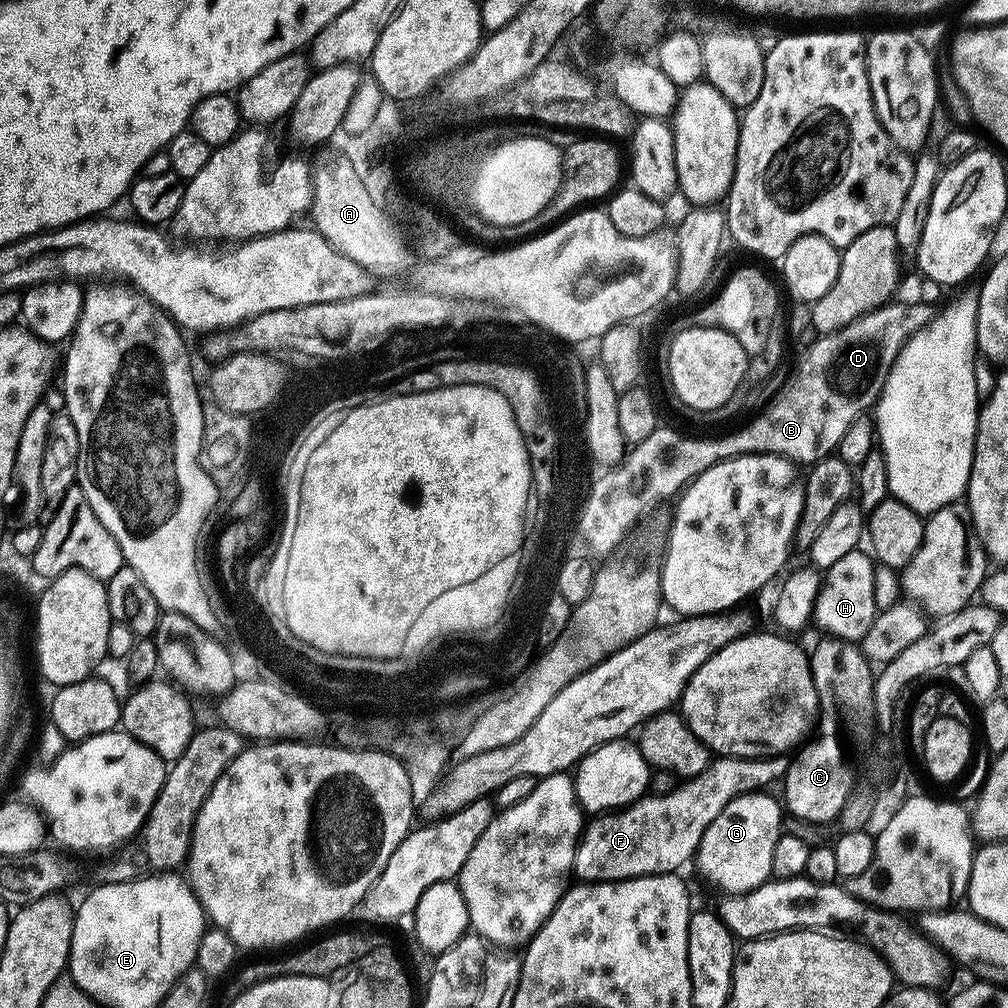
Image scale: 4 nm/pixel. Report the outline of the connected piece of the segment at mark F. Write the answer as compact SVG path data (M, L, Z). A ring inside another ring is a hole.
M773 754L767 758L749 758L747 756L721 756L709 759L707 767L701 769L696 776L689 776L683 782L677 783L671 792L661 796L645 795L628 805L623 810L613 810L600 814L596 820L583 829L576 845L575 875L580 878L591 878L596 882L606 880L631 880L634 876L654 876L657 874L672 874L684 863L693 859L694 853L700 847L702 834L722 814L722 810L735 796L743 796L749 792L767 789L767 784L779 781L788 772L789 757L784 754Z

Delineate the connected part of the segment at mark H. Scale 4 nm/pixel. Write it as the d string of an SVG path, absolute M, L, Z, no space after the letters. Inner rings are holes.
M857 550L838 558L834 566L827 569L816 595L814 624L832 638L849 642L859 641L878 611L874 602L874 560L867 551ZM865 552L865 553L864 553Z

